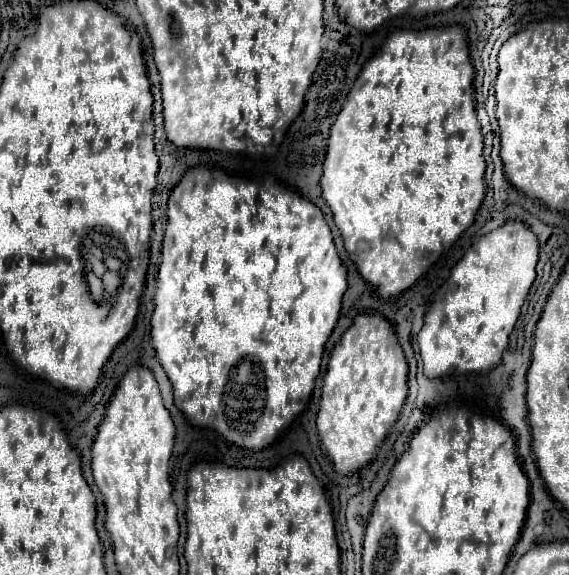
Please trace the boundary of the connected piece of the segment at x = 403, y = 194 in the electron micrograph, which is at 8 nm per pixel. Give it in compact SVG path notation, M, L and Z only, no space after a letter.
M458 25L454 27L444 27L442 31L414 31L408 29L398 29L386 39L382 49L362 67L358 79L354 81L354 87L350 89L350 95L338 113L338 119L334 127L330 129L330 139L328 139L328 151L324 159L324 169L320 177L320 187L322 187L322 197L332 209L334 223L342 233L344 247L350 253L350 259L358 267L360 275L374 285L376 293L384 299L390 301L398 297L402 291L410 289L420 275L424 275L444 253L446 247L452 247L452 243L474 223L476 213L482 205L484 199L484 163L483 157L483 135L480 131L480 123L476 117L476 107L474 107L474 89L472 89L472 79L474 79L474 67L470 63L470 51L466 45L466 31Z

